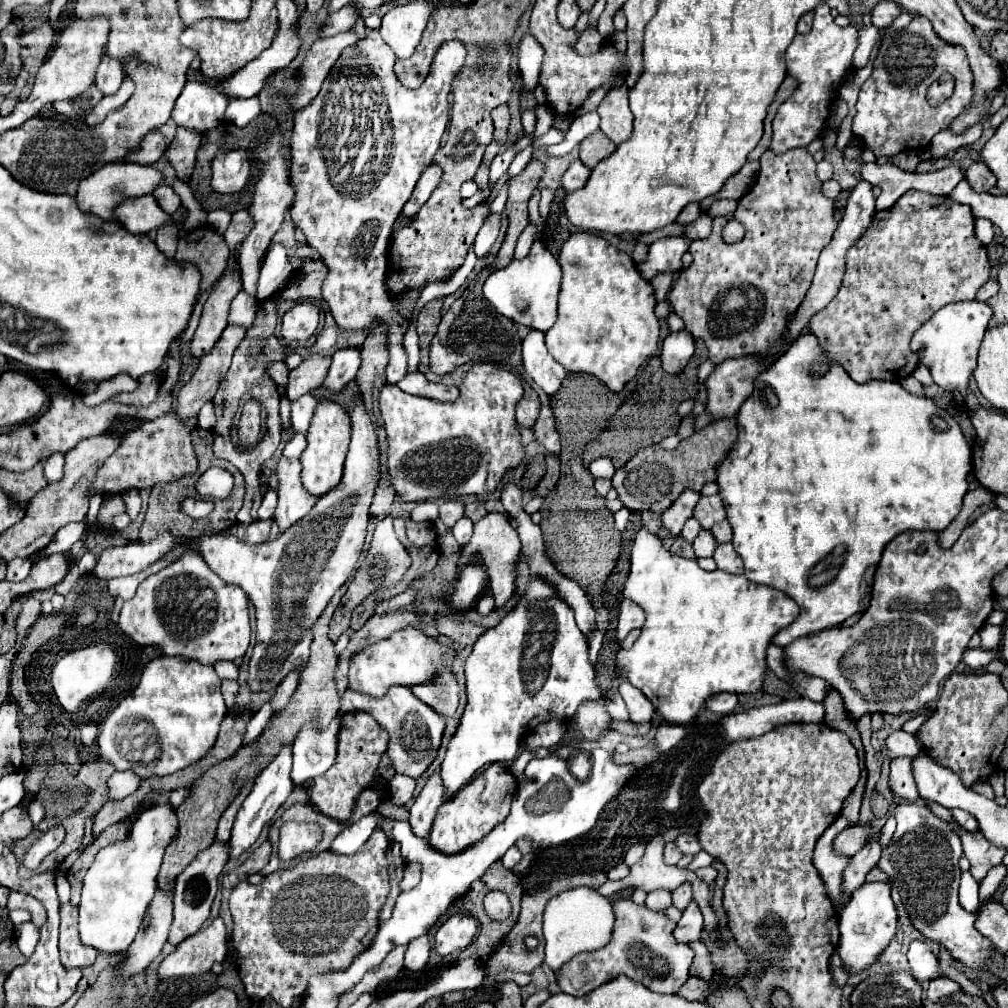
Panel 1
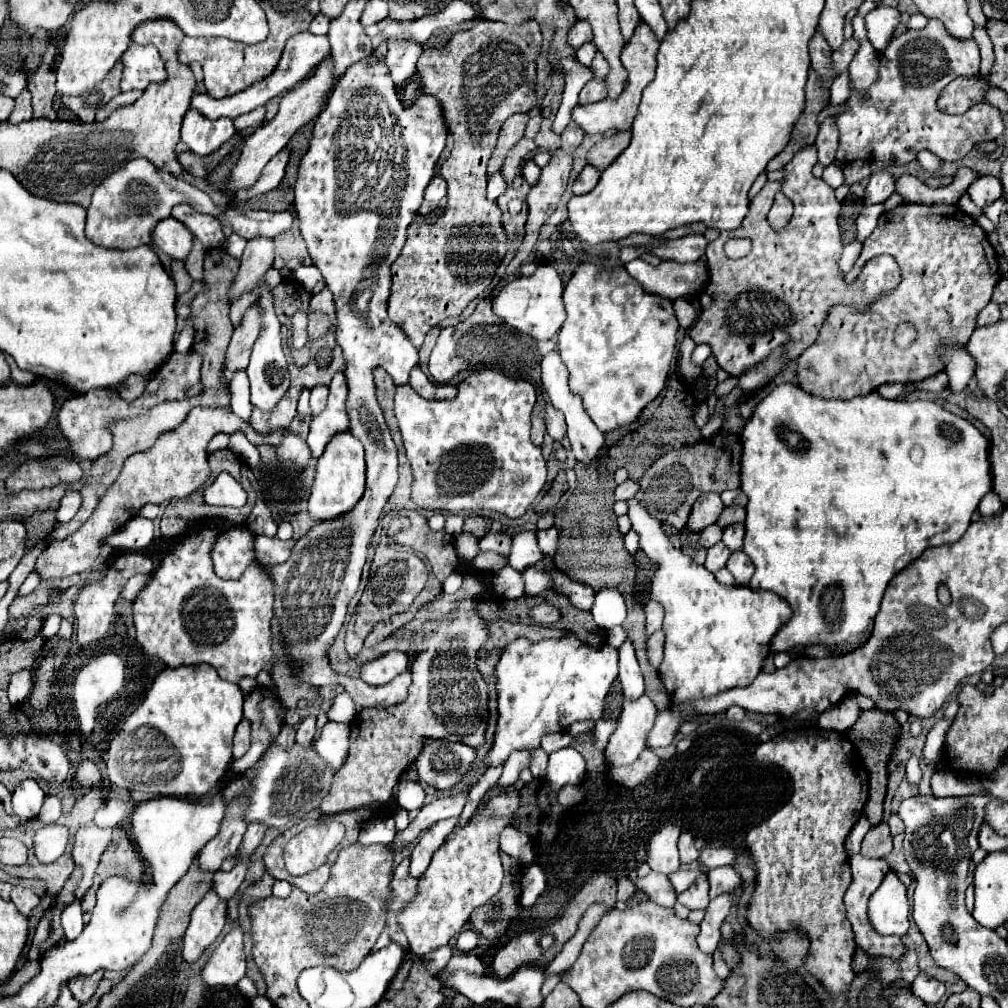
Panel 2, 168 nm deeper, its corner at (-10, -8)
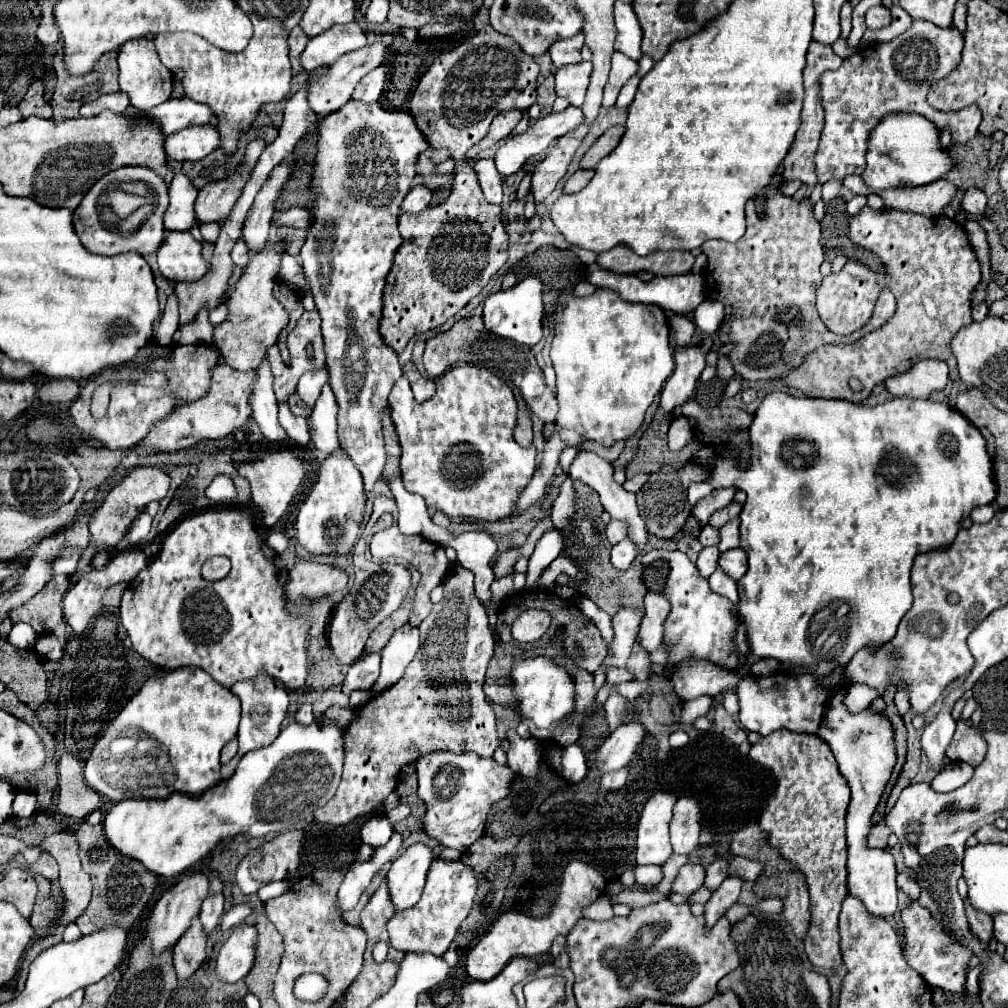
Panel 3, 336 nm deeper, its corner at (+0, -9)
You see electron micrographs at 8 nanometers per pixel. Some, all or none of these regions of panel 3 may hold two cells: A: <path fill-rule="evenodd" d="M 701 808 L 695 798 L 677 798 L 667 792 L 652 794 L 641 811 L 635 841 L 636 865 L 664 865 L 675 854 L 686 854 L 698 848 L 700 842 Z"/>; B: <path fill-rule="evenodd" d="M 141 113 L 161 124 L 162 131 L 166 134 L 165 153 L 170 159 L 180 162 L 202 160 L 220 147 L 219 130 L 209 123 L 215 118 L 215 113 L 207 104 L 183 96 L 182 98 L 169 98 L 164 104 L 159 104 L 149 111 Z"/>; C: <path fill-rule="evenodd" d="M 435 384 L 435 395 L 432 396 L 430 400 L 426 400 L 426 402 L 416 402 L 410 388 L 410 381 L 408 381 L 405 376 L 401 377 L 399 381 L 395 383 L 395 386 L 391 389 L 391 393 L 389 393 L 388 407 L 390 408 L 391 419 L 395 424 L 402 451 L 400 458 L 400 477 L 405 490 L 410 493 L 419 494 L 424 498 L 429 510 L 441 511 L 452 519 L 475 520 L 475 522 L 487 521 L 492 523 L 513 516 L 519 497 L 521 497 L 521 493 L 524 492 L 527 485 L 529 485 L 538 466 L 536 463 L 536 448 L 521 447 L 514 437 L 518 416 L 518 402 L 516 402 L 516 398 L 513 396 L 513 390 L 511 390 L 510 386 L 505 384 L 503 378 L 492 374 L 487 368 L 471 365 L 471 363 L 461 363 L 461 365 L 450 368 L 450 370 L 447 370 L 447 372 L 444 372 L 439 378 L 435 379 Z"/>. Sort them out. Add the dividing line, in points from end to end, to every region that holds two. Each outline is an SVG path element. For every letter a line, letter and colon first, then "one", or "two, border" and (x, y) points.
A: two, border (678, 798), (671, 810), (669, 822), (669, 843), (672, 852)
B: two, border (209, 124), (188, 125), (166, 135)
C: one

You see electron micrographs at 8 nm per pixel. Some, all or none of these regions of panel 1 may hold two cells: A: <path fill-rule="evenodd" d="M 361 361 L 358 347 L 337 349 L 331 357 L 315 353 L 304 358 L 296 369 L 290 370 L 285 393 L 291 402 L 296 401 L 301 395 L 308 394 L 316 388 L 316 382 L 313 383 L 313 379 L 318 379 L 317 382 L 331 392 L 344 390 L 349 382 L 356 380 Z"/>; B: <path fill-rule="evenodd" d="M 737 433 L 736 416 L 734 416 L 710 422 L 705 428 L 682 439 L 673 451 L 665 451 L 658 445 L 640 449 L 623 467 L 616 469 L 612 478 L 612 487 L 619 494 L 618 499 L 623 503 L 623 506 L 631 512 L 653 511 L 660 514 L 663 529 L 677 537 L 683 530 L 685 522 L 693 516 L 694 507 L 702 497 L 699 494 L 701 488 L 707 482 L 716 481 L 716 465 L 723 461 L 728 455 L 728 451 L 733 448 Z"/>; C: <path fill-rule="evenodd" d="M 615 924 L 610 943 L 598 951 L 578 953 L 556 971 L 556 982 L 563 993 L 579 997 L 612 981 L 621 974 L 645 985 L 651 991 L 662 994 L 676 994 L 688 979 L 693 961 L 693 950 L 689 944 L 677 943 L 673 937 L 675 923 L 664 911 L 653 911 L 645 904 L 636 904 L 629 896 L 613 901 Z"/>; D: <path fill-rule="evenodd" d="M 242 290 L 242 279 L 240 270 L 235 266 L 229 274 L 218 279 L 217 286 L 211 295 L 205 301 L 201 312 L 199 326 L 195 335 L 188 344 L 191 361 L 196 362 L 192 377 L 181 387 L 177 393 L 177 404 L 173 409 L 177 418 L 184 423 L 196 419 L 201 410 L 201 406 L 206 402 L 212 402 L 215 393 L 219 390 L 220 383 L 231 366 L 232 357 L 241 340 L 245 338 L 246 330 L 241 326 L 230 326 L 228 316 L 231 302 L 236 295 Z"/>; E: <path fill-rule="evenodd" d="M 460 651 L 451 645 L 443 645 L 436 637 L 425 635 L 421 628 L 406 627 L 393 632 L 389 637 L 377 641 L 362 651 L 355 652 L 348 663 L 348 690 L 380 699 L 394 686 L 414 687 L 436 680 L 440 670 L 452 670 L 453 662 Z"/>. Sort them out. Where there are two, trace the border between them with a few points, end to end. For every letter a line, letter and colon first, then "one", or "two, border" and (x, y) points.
A: two, border (332, 356), (327, 368), (328, 370), (320, 382)
B: two, border (698, 493), (687, 488), (659, 513)
C: one
D: two, border (228, 324), (220, 334), (215, 346), (196, 362)
E: one

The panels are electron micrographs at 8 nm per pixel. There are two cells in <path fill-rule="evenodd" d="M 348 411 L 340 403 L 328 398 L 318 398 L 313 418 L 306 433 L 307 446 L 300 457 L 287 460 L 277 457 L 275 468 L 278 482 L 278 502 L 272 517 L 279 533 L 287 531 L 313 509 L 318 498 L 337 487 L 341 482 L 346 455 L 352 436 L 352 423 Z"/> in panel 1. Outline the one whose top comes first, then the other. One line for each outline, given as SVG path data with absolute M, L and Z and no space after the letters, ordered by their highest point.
M318 398L306 433L307 446L298 457L302 466L302 483L309 494L316 498L321 498L341 482L352 436L352 423L349 418L348 411L340 403L328 398Z
M277 457L275 468L278 482L278 502L272 517L279 533L287 531L313 509L318 498L309 494L302 483L302 466L299 458L287 460Z

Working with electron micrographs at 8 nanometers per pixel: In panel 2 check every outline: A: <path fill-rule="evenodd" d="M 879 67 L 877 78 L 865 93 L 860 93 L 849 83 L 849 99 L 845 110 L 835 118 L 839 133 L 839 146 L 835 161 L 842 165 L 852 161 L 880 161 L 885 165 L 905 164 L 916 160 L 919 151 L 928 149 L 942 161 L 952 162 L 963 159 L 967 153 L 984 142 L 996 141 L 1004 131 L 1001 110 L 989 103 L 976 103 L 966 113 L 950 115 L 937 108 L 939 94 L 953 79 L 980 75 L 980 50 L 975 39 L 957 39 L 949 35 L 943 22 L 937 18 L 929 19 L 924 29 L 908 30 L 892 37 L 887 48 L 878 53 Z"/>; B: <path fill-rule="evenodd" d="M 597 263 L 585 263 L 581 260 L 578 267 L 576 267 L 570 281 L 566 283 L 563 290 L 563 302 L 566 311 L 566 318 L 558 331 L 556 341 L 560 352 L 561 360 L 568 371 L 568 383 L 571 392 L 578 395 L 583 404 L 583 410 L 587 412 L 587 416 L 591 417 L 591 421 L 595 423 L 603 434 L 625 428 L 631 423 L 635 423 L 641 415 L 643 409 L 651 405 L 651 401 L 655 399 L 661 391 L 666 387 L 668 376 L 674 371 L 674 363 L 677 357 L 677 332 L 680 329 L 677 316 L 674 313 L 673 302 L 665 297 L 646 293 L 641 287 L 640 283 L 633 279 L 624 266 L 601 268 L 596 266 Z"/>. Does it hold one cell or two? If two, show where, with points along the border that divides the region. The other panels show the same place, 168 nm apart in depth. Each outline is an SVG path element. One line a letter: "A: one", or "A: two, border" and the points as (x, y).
A: one
B: one

